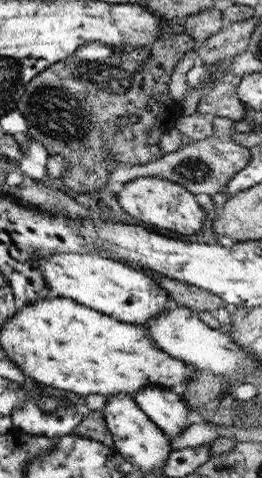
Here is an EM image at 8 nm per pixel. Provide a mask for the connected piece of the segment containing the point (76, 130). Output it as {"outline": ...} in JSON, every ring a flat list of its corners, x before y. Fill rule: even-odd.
{"outline":[[162,21,162,32,160,32,159,40,156,38,156,41,152,42,151,46,148,44,147,48,131,48,131,46,121,48,121,68,117,66,117,58,115,58,115,62,111,62,111,56,115,56,115,54,113,54,113,50,111,50,109,46,103,46,103,44,99,42,91,42,80,46,71,56,69,56,69,58,52,64,49,68,46,68,41,74,38,74,33,80,31,80,29,84,25,85,23,96,19,99,17,108,28,120,27,136,30,139,35,139,41,142,50,156,61,155,63,159,69,161,69,172,65,172,65,176,61,179,61,184,65,184,69,189,79,193,95,192,95,190,99,192,101,188,106,187,108,182,109,167,107,166,107,162,105,162,105,157,107,157,107,155,113,157,113,159,119,162,119,164,131,164,133,166,157,162,157,160,161,160,161,158,167,156,167,154,161,151,159,142,161,142,162,134,166,133,169,129,175,128,176,122,180,118,180,103,176,102,176,100,170,95,169,80,171,80,171,75,173,74,175,67,178,65,179,60,185,56,186,52,189,52,189,50,195,48,197,45,197,41,187,34,186,28,181,21,171,23,165,23,165,21],[122,117,127,117,128,124,117,124,117,120]]}

